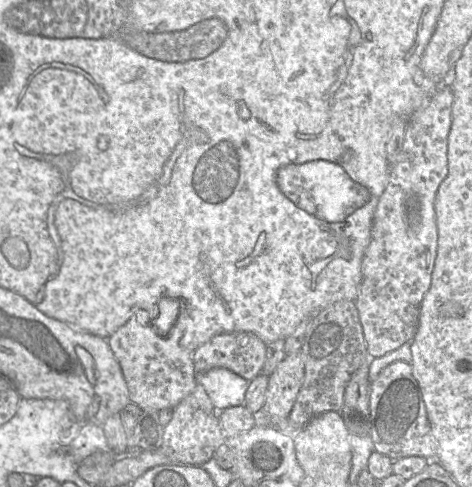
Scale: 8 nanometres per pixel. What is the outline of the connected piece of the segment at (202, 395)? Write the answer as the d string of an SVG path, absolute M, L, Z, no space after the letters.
M197 383L191 394L185 397L173 410L172 418L164 427L161 450L172 462L202 467L213 458L216 449L224 444L226 435L219 423L218 413L204 387Z

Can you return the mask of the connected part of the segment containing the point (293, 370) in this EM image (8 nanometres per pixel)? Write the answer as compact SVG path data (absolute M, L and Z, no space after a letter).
M302 352L286 355L269 377L263 410L272 416L288 418L304 381Z

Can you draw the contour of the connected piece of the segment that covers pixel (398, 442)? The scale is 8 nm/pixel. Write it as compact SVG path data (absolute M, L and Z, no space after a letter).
M395 361L386 366L370 384L371 439L375 451L395 461L420 456L437 460L437 441L432 433L425 402L412 374L412 366Z

